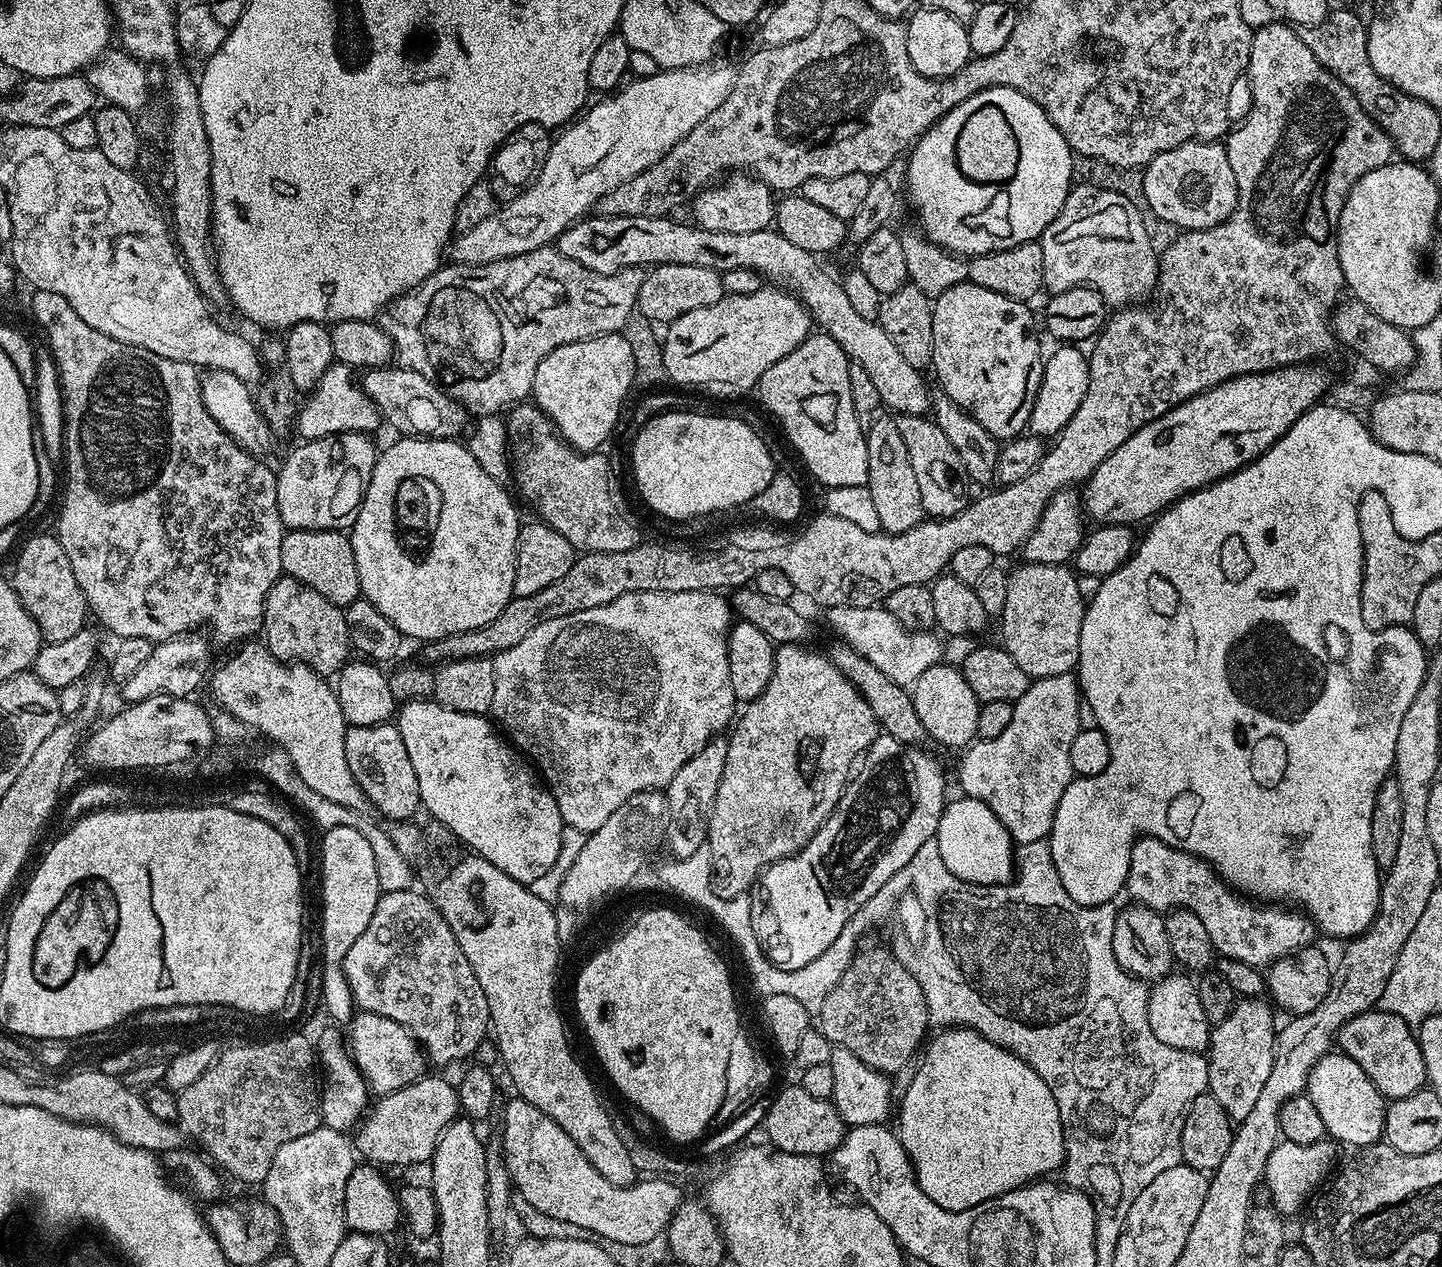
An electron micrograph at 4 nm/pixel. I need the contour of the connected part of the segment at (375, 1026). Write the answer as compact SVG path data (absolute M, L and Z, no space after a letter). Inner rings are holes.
M357 1011L346 1029L346 1043L352 1053L352 1060L377 1097L402 1090L402 1086L410 1086L425 1075L426 1057L420 1045L411 1032L407 1032L398 1022L382 1018L382 1014Z

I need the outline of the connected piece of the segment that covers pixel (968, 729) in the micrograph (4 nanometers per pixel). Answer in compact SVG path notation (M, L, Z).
M947 662L930 666L926 674L916 679L911 685L912 705L918 718L924 723L925 733L932 736L940 744L948 748L963 750L977 739L978 710L981 701L976 699L974 690L970 690L970 682L966 682L963 671Z

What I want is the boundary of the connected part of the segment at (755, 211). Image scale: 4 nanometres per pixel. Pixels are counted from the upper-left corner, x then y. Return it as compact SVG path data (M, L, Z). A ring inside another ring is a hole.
M732 174L695 196L690 204L691 219L706 230L722 230L722 234L754 234L763 228L773 227L777 203L773 189L755 176Z

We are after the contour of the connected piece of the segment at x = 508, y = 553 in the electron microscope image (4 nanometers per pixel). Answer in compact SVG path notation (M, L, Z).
M400 438L397 444L392 444L388 449L381 451L376 457L376 465L372 477L364 489L364 500L356 520L350 529L350 539L354 550L354 562L358 566L358 582L363 599L366 599L394 626L398 626L401 637L419 642L446 638L450 634L462 634L466 630L478 630L486 626L486 622L494 622L498 614L512 599L514 590L514 566L516 565L516 539L520 533L521 517L516 517L516 508L512 505L510 497L504 493L504 484L486 474L482 466L474 459L467 447L455 439L433 440L431 438Z

